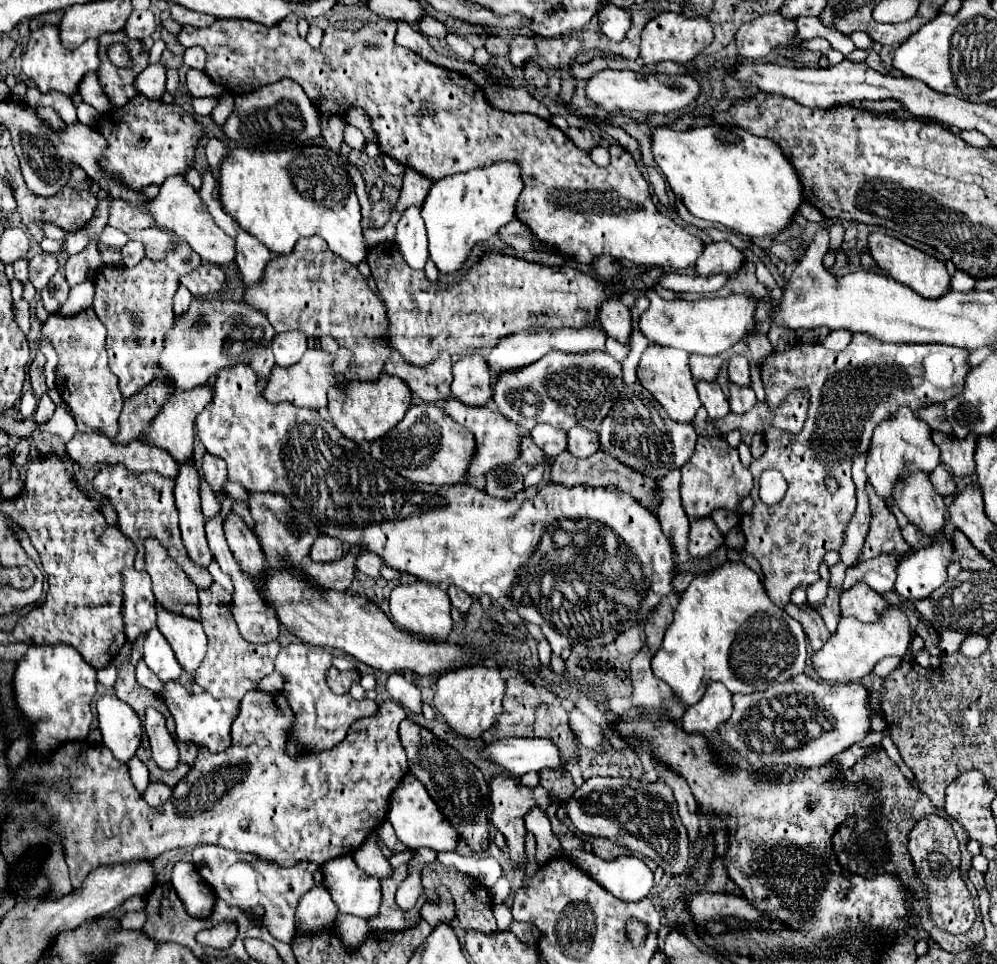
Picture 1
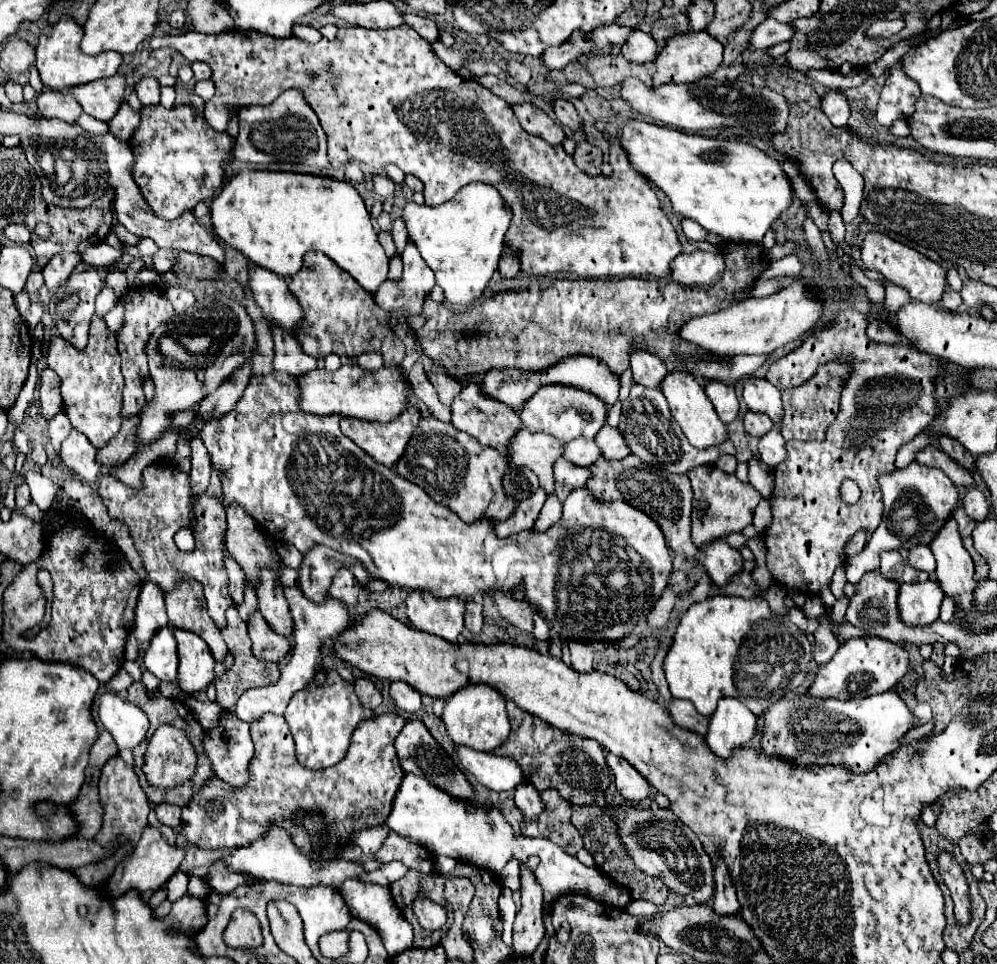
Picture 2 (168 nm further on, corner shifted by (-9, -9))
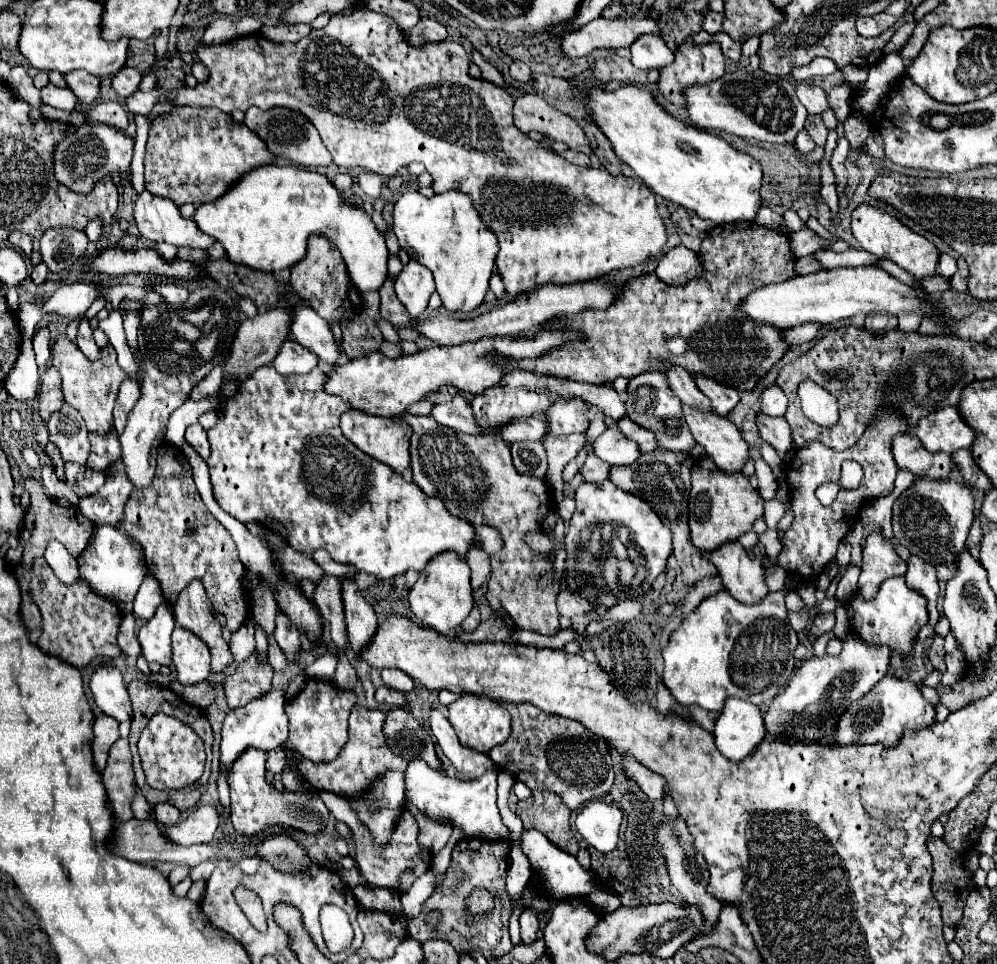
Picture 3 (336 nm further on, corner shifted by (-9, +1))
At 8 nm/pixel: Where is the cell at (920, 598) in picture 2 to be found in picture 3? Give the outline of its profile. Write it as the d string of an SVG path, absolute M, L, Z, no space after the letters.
M905 576L889 578L885 584L881 584L881 592L877 592L877 600L861 600L861 596L853 596L853 600L847 604L847 616L849 626L853 632L857 632L865 642L869 644L889 644L893 654L911 654L913 652L913 638L917 632L927 624L929 612L927 612L927 600L921 596L921 592L907 586Z

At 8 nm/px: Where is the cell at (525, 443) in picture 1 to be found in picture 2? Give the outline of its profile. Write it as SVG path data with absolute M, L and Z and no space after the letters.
M559 458L555 462L555 480L557 484L563 484L569 488L583 488L589 480L589 468L581 468L571 464L565 458Z

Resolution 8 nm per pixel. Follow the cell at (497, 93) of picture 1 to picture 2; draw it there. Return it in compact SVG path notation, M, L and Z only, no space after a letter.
M517 104L513 106L513 112L519 118L525 132L543 138L549 144L563 144L565 140L563 128L535 104Z

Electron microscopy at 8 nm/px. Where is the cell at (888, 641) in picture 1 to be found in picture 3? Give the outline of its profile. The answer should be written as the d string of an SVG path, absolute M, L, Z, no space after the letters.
M849 632L843 640L843 650L839 656L813 656L801 664L781 696L777 696L777 700L773 700L765 710L767 732L775 736L787 734L799 742L829 738L839 714L851 704L851 700L867 694L889 672L889 666L889 646L865 644L865 640Z

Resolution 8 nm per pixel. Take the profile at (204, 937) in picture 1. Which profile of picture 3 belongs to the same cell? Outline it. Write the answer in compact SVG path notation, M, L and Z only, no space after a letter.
M239 886L233 894L235 894L235 900L237 900L239 908L247 916L247 920L253 924L253 928L259 930L259 932L265 932L267 920L265 920L265 914L263 914L263 906L261 906L259 896L255 892L243 888L243 886Z

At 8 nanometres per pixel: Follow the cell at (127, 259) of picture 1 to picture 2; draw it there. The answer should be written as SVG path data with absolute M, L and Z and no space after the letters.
M159 250L159 252L153 256L151 262L153 262L153 268L163 274L163 272L169 272L171 266L175 266L175 254L169 252L169 250Z

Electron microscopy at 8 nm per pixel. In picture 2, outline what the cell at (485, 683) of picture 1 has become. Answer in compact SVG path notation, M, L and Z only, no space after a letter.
M485 684L465 686L465 688L457 690L447 700L441 718L447 726L451 740L465 744L473 750L493 752L497 746L507 742L507 738L509 738L509 718L507 718L507 710L505 710L505 698L497 690L493 690L491 686L485 686Z

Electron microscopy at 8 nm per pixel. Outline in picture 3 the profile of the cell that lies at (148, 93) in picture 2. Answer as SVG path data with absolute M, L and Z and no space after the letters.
M125 66L125 68L121 68L121 72L117 72L113 76L113 82L111 84L113 84L113 90L121 98L127 98L127 96L131 96L131 94L137 92L137 88L141 84L141 78L143 78L143 74L137 68Z

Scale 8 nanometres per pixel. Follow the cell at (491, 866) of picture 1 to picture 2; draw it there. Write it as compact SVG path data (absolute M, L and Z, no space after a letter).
M437 856L437 860L435 860L435 870L437 870L437 872L441 872L441 874L453 874L455 864L457 864L457 862L455 862L453 858Z

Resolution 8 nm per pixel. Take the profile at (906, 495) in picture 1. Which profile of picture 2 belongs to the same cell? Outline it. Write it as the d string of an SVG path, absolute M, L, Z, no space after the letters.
M949 520L945 528L931 542L931 552L937 560L937 580L945 596L953 598L955 608L961 608L965 614L973 610L973 590L975 582L975 566L965 550L957 522Z

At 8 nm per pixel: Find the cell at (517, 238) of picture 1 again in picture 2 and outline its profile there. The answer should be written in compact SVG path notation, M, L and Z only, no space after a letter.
M507 252L501 258L501 262L499 262L499 274L501 274L501 278L503 280L511 280L511 278L517 276L517 272L519 272L519 260L513 258L511 252Z

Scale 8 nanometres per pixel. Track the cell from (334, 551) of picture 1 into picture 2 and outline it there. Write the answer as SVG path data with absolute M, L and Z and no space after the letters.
M339 570L329 588L329 596L343 602L351 610L357 604L359 590L361 590L361 584L353 578L353 574L349 574L349 570Z

